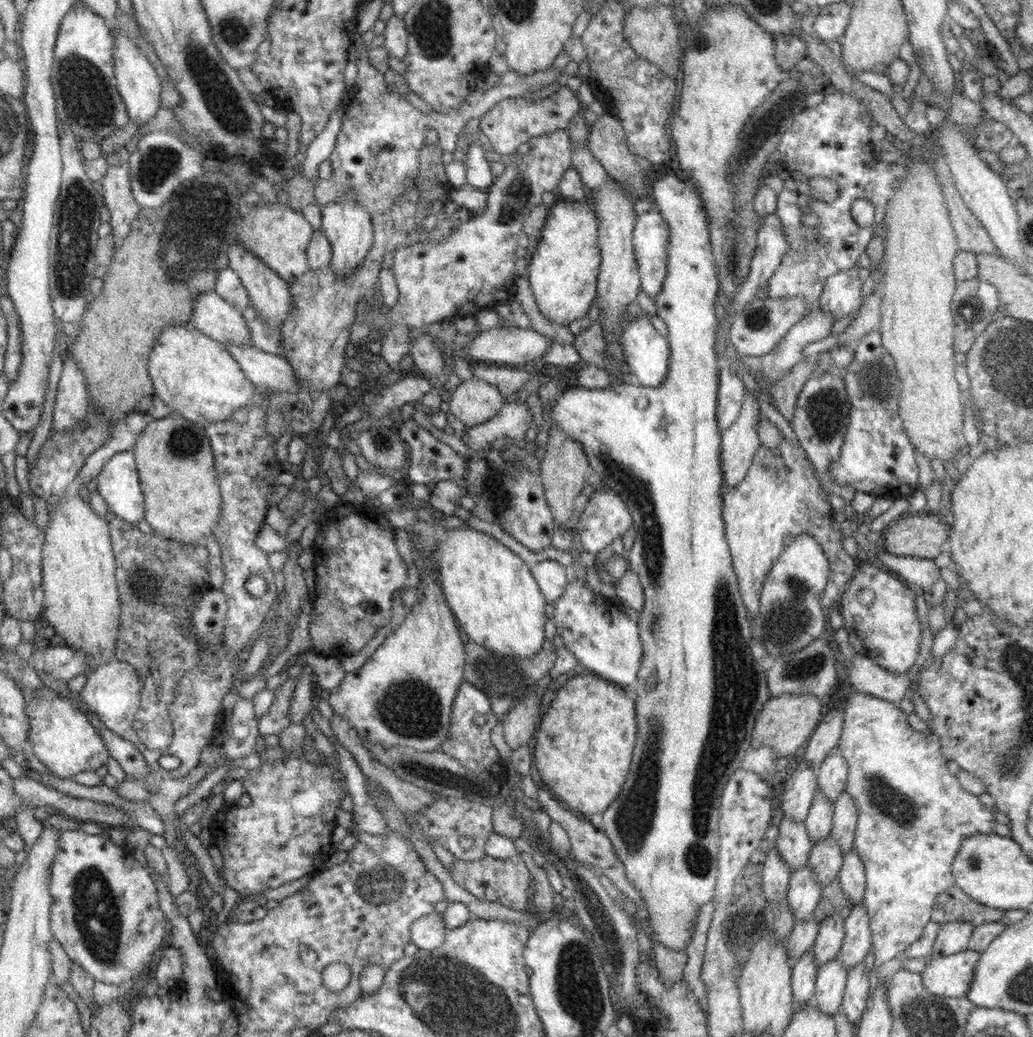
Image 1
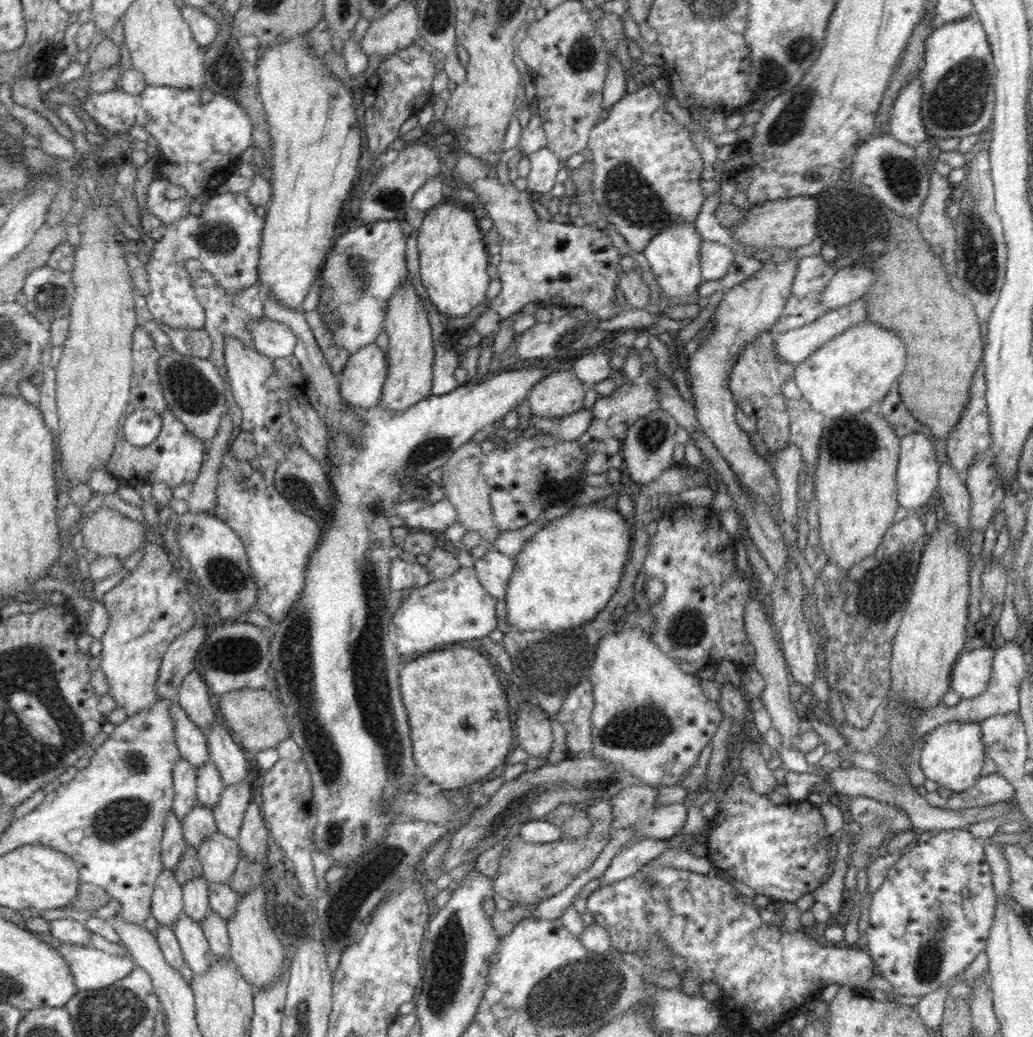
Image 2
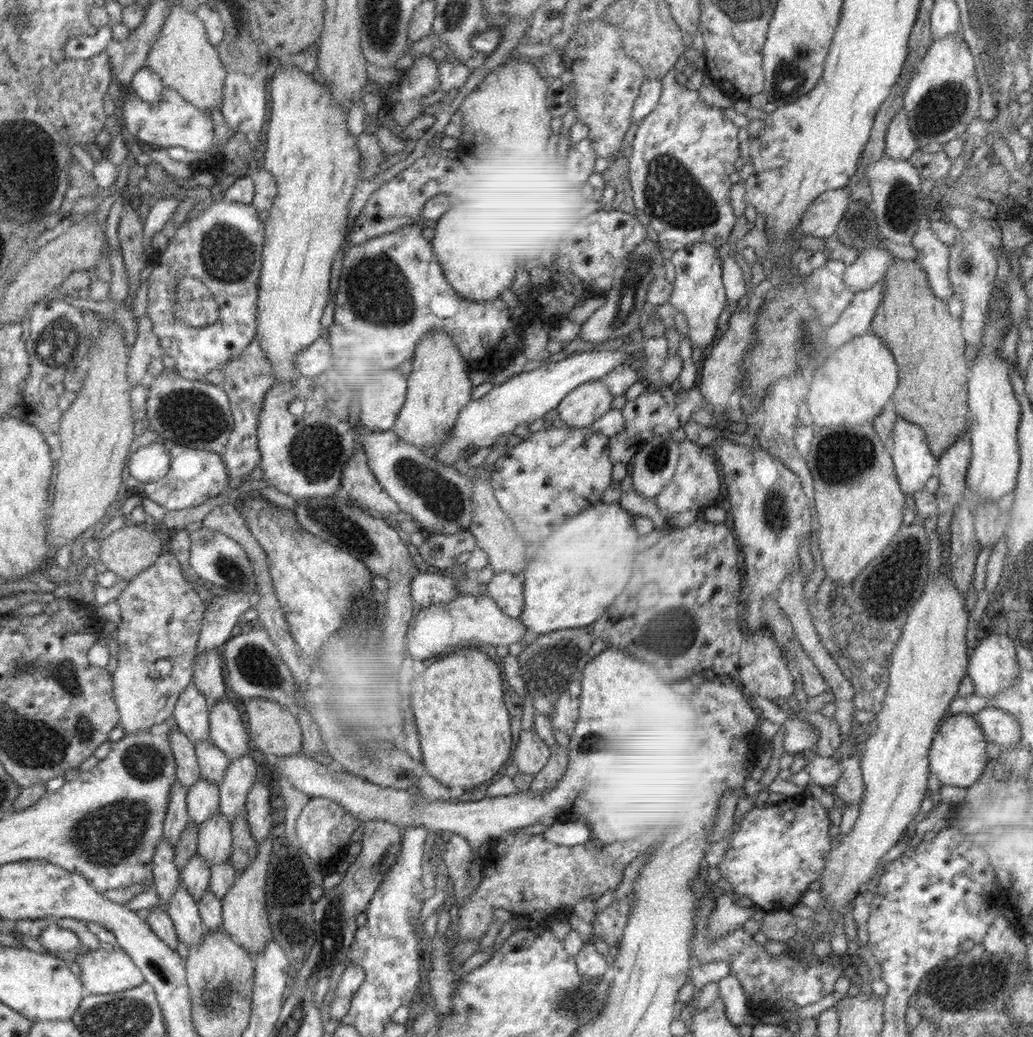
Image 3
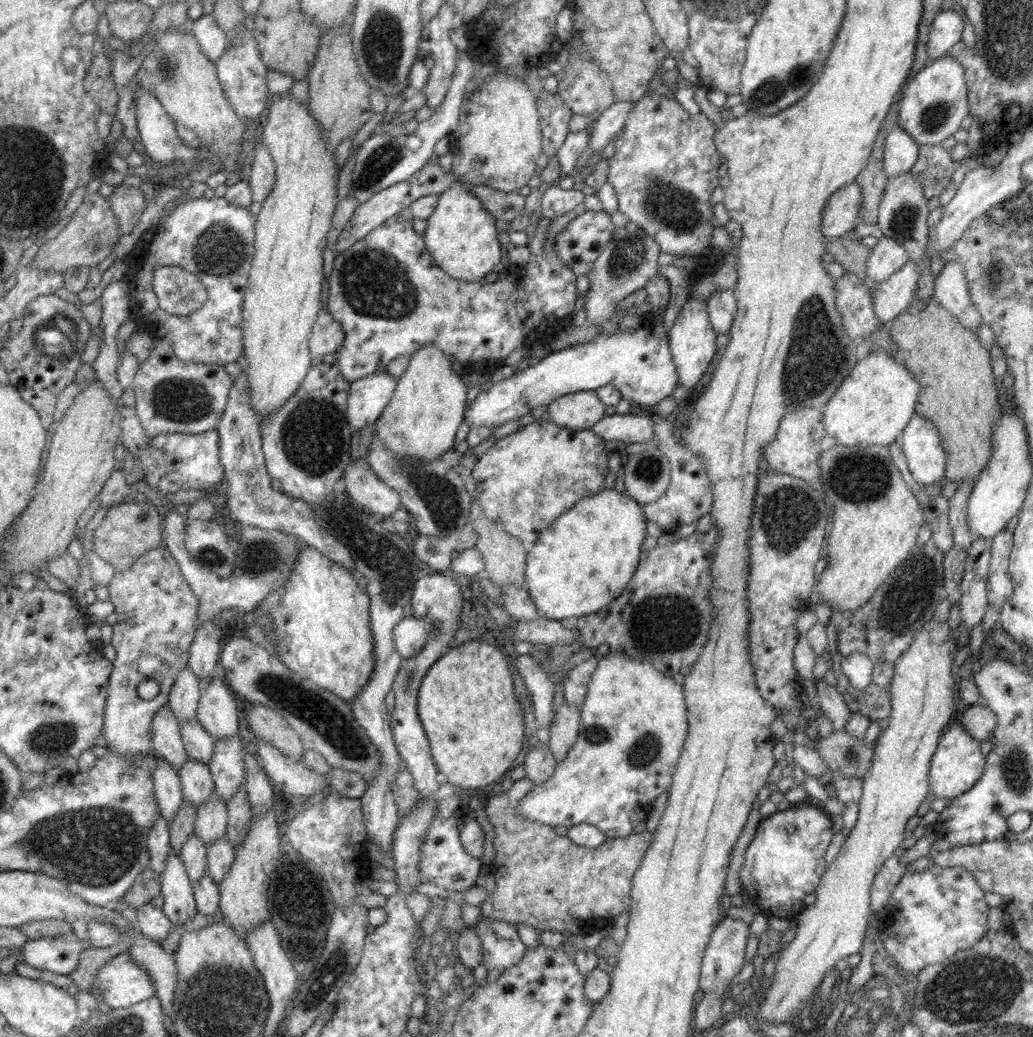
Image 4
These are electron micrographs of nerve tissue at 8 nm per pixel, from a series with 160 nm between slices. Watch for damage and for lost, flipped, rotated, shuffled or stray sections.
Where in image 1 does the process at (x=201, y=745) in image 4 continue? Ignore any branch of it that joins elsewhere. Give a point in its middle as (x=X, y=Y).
(x=818, y=821)

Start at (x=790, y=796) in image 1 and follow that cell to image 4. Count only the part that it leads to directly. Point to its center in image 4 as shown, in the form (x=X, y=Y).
(x=216, y=712)

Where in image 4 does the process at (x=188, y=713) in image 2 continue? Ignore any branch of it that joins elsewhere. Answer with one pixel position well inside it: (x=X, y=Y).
(x=204, y=653)

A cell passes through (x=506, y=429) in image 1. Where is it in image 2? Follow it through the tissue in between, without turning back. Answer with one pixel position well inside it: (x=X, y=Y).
(x=570, y=428)

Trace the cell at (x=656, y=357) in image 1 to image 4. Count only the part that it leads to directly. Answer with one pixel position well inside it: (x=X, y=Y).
(x=368, y=398)

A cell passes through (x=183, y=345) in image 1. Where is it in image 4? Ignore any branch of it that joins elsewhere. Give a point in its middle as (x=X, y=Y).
(x=877, y=398)

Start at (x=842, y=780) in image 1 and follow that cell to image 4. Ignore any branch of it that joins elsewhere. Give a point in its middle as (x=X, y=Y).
(x=184, y=699)

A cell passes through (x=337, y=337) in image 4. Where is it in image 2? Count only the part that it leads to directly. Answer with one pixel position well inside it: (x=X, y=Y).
(x=270, y=338)

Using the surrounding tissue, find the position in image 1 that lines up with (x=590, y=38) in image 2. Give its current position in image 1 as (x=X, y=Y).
(x=425, y=20)

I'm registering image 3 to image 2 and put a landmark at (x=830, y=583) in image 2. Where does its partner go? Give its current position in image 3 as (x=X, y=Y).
(x=830, y=577)

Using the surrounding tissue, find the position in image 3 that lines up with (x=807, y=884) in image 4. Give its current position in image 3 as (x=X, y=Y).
(x=803, y=880)

